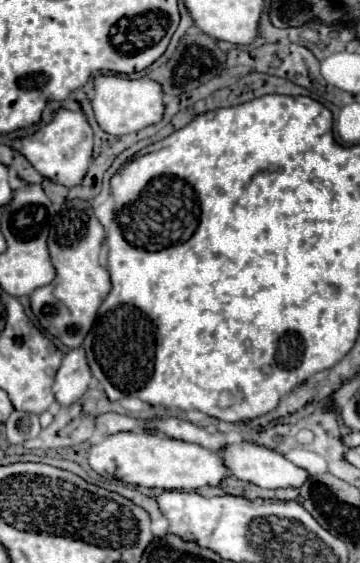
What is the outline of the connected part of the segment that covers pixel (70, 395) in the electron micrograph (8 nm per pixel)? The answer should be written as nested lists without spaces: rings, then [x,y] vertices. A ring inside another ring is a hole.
[[[83,348],[69,350],[63,356],[61,368],[55,374],[55,382],[53,382],[55,400],[63,406],[73,404],[85,394],[89,382],[91,382],[91,370],[87,366]]]

